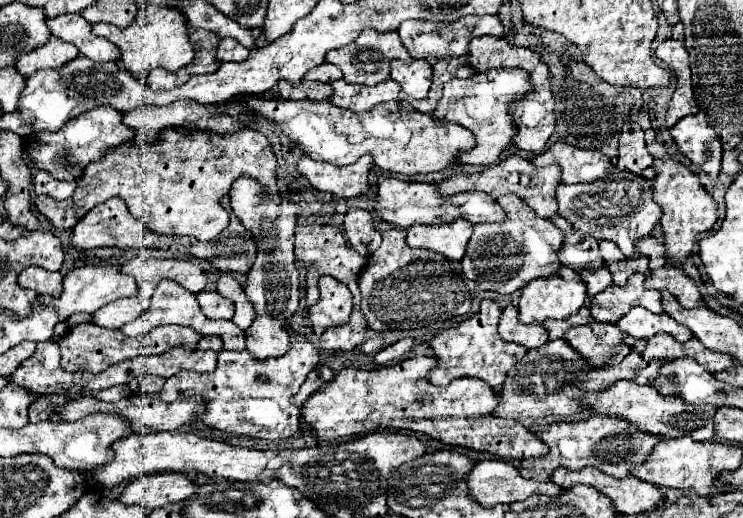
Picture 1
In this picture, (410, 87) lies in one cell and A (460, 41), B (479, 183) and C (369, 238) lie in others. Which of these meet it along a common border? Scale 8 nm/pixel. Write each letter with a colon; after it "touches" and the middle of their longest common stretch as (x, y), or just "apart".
A: touches (423, 59)
B: apart
C: apart

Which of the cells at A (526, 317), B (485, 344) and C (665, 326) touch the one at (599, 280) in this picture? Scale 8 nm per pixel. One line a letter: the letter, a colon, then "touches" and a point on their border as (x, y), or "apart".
A: touches (585, 286)
B: apart
C: apart

